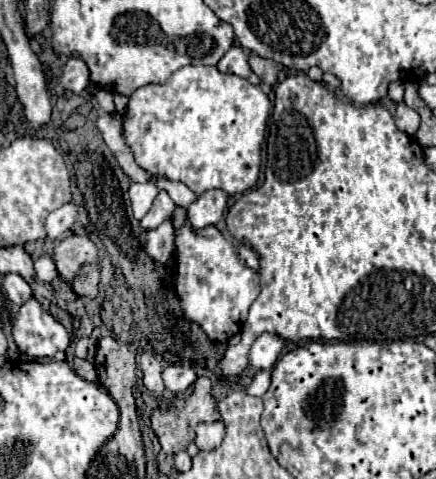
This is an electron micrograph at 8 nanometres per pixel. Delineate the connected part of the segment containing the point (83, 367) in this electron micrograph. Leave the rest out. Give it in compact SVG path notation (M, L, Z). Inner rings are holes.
M75 358L75 360L73 360L73 368L75 368L75 372L77 372L81 378L85 378L85 380L89 380L89 382L95 382L95 380L97 380L97 370L95 370L95 366L93 366L91 362L81 360L81 358Z

